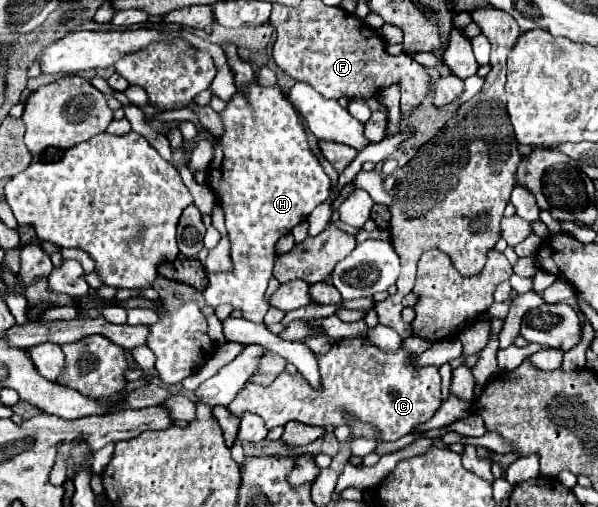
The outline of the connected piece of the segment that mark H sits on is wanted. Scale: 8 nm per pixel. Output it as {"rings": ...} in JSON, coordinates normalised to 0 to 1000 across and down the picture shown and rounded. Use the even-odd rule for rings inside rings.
{"rings":[[[421,166],[408,178],[398,178],[368,229],[375,233],[378,260],[368,272],[348,264],[358,288],[358,312],[348,327],[348,355],[378,422],[391,533],[375,540],[348,540],[348,568],[341,572],[341,588],[355,607],[368,600],[388,600],[408,615],[411,631],[438,639],[438,627],[452,607],[441,592],[441,576],[448,568],[448,552],[455,548],[455,525],[462,509],[458,485],[468,465],[482,462],[495,442],[508,438],[532,402],[548,394],[555,359],[512,280],[498,221],[485,209],[482,197],[475,197],[475,185],[465,174],[435,174]]]}

